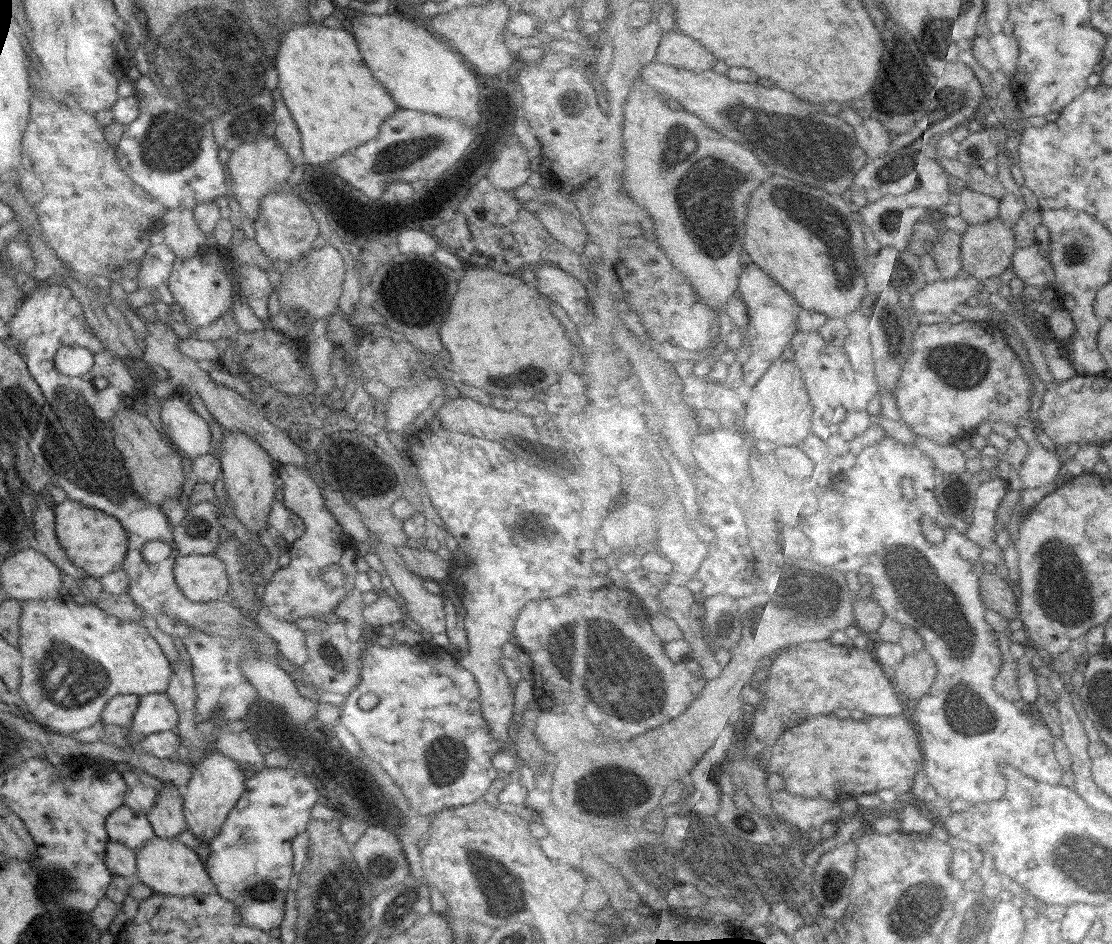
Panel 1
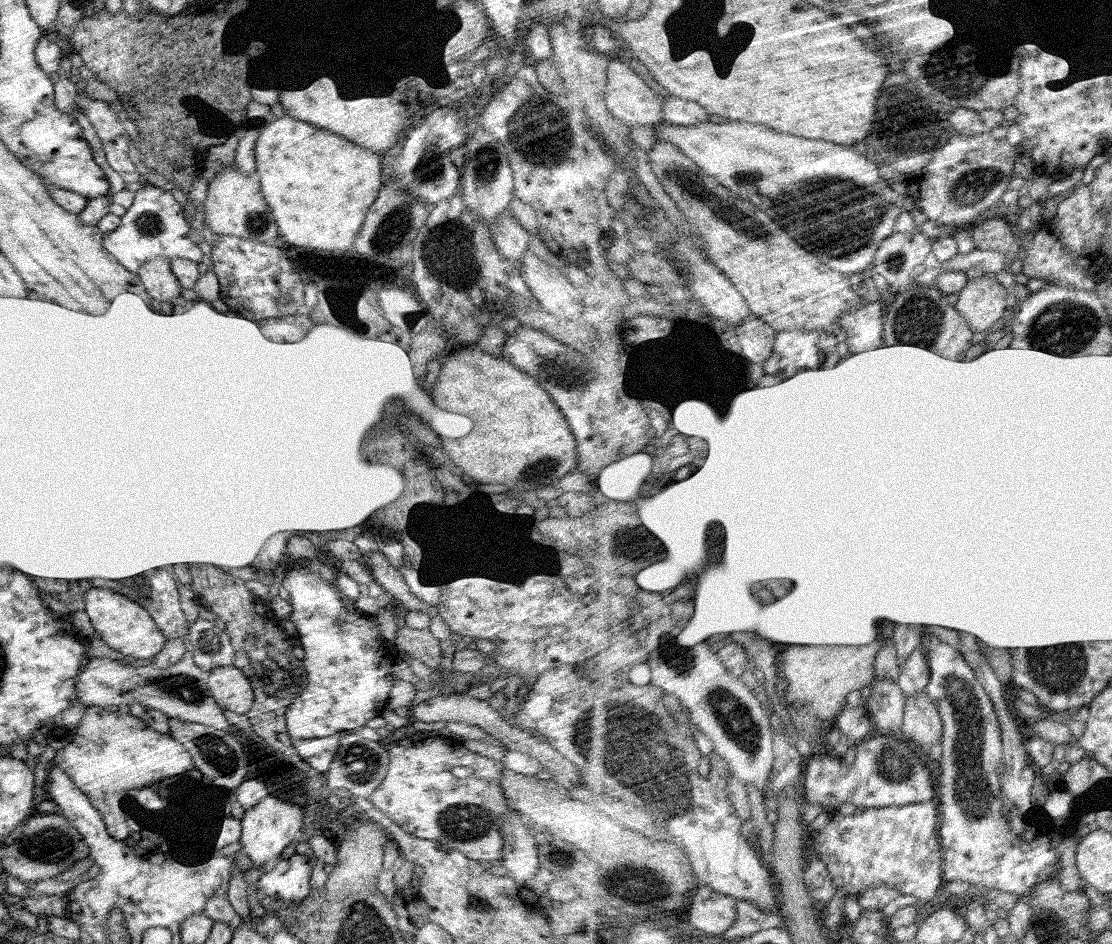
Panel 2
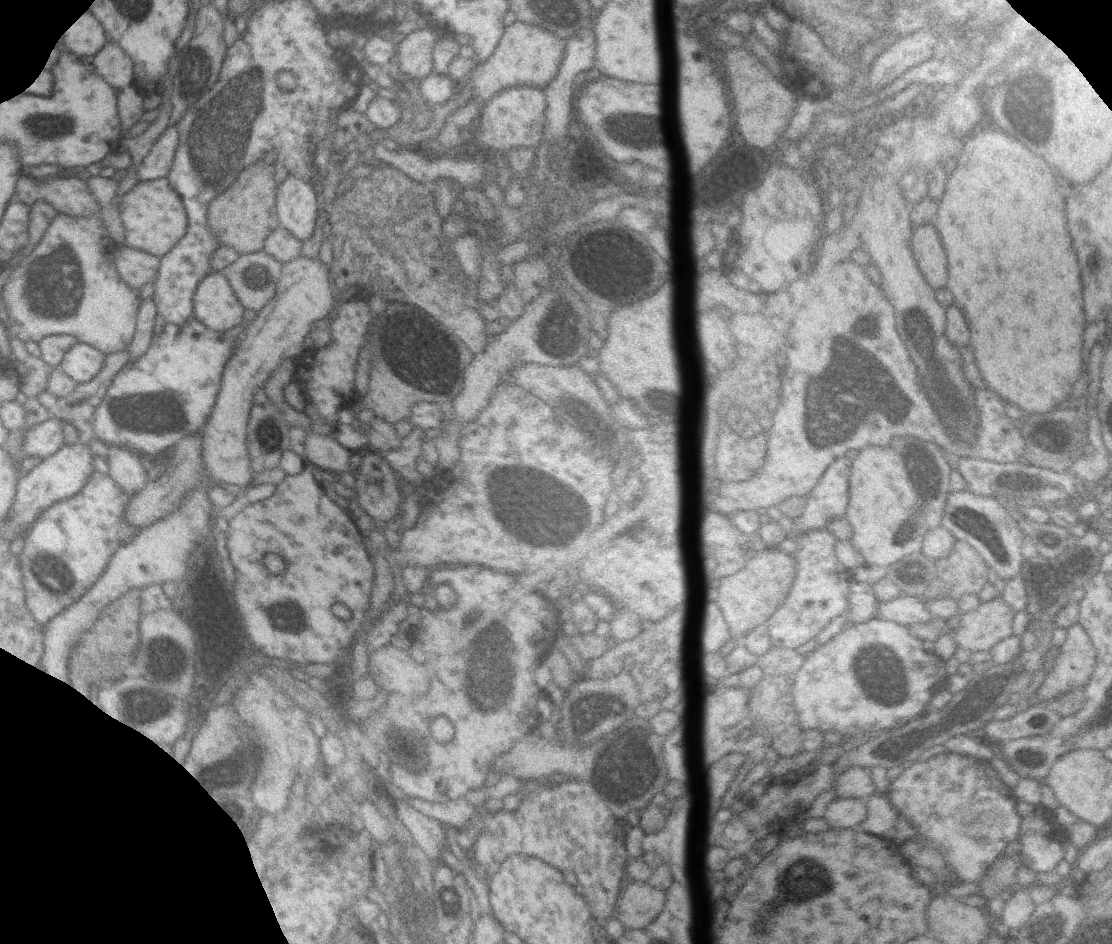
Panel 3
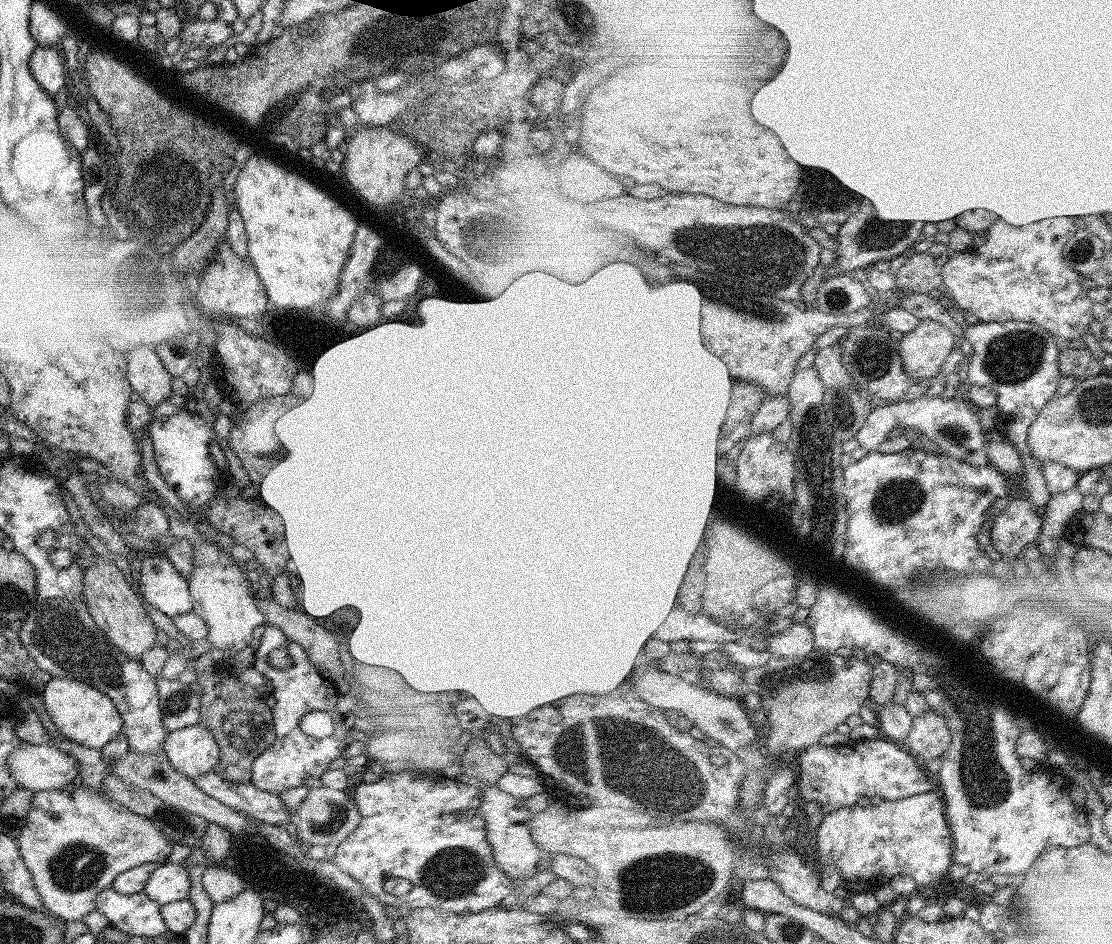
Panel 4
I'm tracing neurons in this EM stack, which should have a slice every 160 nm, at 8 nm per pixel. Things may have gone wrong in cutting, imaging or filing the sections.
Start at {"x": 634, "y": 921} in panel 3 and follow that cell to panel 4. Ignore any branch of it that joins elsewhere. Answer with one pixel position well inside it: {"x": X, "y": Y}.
{"x": 930, "y": 735}

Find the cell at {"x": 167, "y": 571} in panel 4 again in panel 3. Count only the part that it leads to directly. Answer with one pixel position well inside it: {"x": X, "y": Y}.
{"x": 295, "y": 207}

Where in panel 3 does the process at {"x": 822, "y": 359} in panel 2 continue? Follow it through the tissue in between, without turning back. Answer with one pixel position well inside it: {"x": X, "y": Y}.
{"x": 828, "y": 501}

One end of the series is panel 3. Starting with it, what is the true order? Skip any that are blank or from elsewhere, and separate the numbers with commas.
3, 1, 4, 2

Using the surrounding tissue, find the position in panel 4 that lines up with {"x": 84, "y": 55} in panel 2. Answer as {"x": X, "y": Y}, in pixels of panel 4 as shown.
{"x": 91, "y": 57}

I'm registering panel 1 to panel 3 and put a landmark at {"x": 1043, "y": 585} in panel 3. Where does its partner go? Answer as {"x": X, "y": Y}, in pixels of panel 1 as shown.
{"x": 994, "y": 195}

